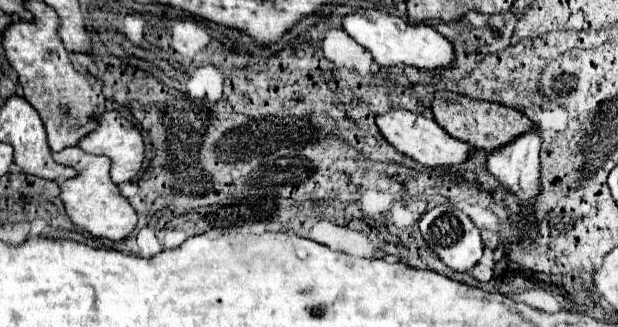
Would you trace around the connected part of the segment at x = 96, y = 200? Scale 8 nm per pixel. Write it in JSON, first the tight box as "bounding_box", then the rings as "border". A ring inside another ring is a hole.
{"bounding_box":[53,146,137,242],"border":[[[71,146],[61,152],[53,152],[53,160],[77,170],[75,178],[63,180],[59,184],[59,188],[61,188],[59,196],[65,204],[65,212],[75,226],[81,226],[83,230],[87,230],[89,234],[93,234],[97,238],[109,238],[115,242],[123,240],[125,236],[129,236],[133,232],[133,228],[137,224],[137,214],[135,214],[133,206],[127,202],[127,198],[121,196],[119,188],[111,182],[109,158],[93,156],[93,154],[79,150],[79,146]]]}

